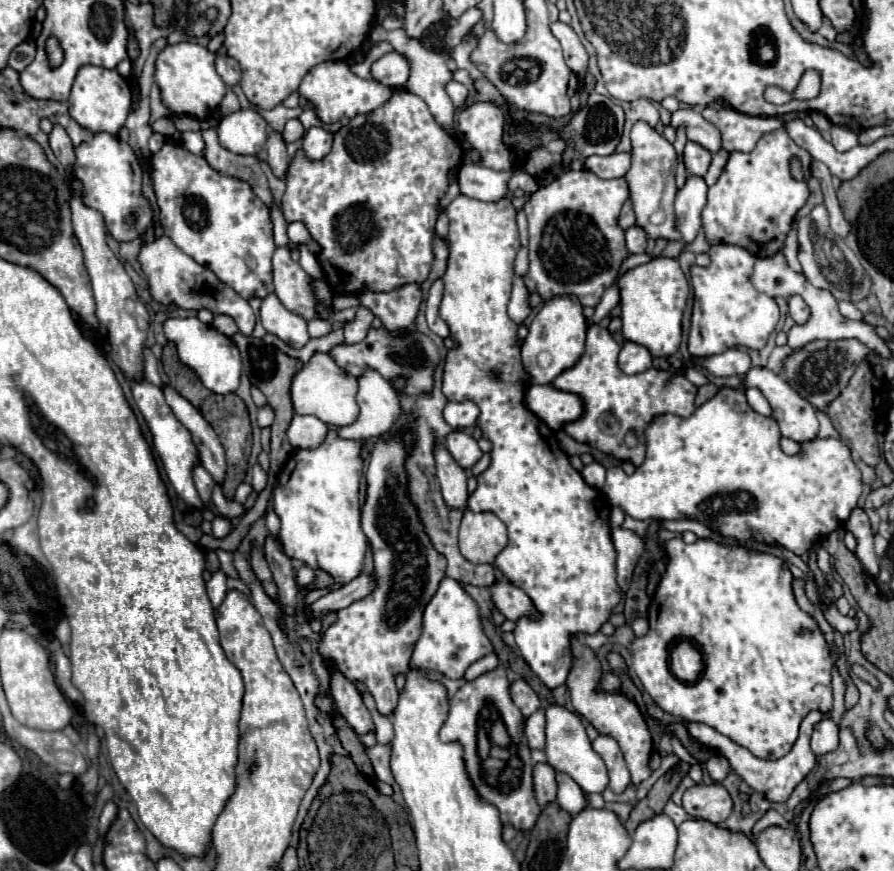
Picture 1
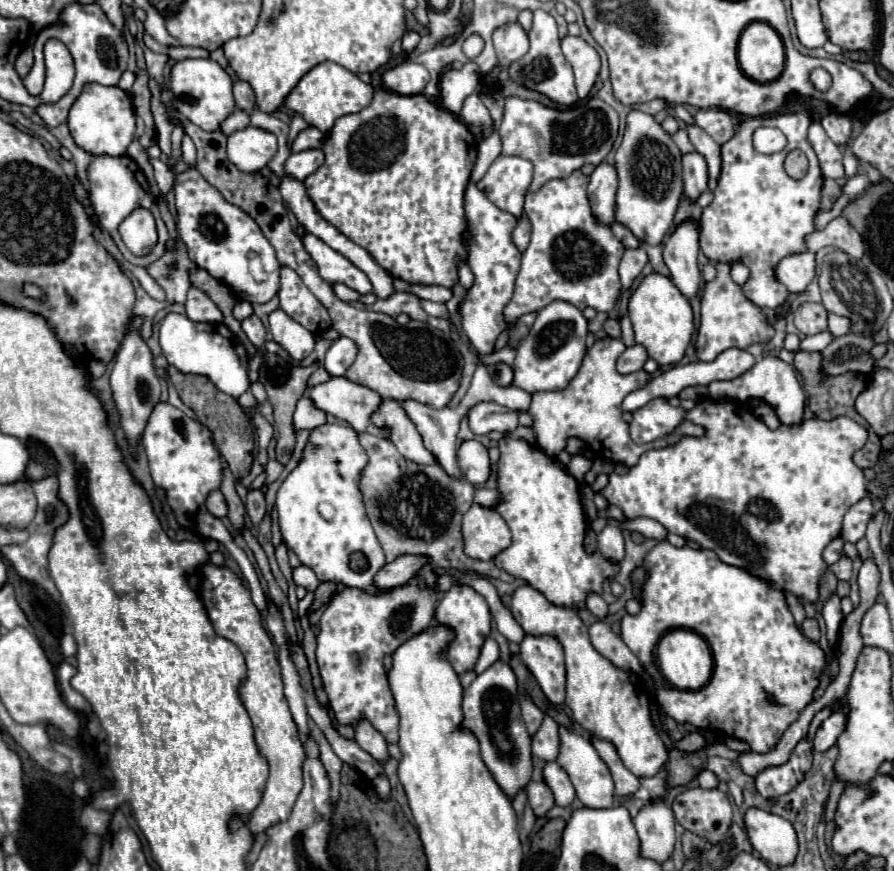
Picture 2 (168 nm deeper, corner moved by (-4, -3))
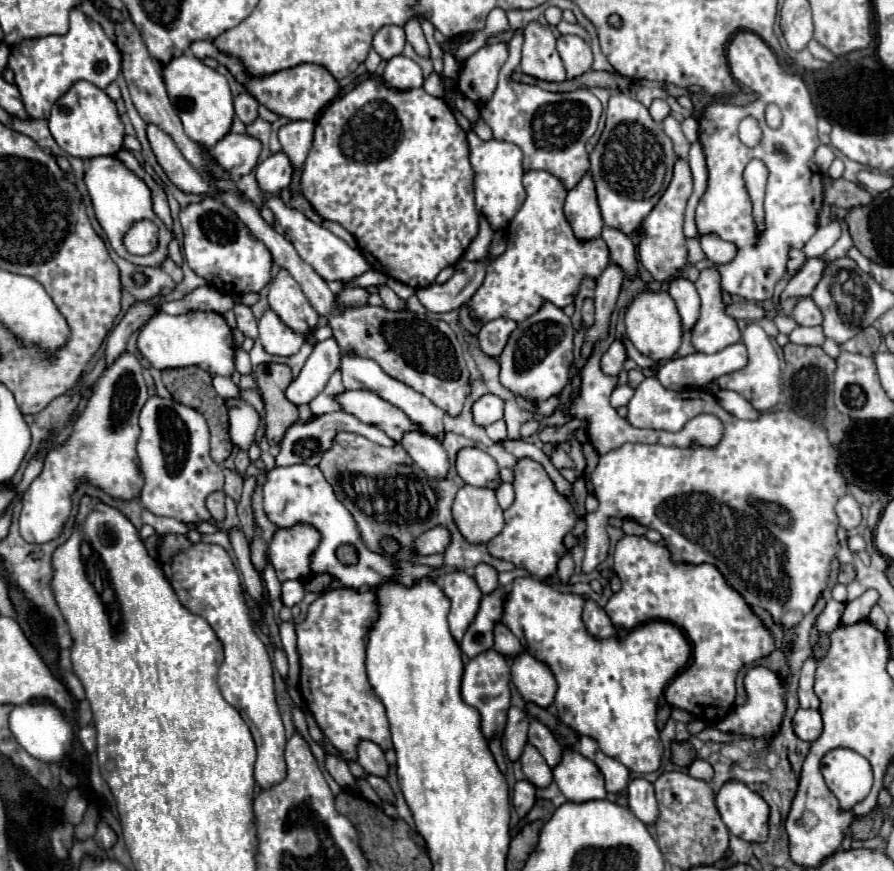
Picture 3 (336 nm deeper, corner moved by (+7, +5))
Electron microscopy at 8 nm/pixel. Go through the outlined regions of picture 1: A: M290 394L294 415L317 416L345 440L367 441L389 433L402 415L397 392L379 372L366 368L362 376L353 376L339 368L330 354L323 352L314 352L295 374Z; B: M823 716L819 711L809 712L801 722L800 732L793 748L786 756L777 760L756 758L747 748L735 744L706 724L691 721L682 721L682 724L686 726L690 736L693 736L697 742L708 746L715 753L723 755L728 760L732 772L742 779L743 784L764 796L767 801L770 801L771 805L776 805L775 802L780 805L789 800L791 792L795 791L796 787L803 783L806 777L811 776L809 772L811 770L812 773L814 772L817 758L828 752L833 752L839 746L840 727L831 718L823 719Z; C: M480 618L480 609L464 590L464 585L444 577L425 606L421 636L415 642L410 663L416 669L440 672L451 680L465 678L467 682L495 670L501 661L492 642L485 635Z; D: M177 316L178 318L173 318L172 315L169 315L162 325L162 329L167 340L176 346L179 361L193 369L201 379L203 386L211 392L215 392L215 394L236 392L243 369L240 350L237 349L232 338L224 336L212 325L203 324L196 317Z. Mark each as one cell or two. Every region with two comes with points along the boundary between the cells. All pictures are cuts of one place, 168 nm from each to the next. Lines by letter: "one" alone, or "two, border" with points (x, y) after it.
A: two, border (357, 377), (355, 398), (356, 404), (359, 407), (358, 416), (351, 423), (335, 428)
B: two, border (822, 718), (813, 727), (809, 739), (810, 750), (817, 757)
C: two, border (494, 652), (488, 652), (477, 659), (464, 672), (464, 677)
D: one

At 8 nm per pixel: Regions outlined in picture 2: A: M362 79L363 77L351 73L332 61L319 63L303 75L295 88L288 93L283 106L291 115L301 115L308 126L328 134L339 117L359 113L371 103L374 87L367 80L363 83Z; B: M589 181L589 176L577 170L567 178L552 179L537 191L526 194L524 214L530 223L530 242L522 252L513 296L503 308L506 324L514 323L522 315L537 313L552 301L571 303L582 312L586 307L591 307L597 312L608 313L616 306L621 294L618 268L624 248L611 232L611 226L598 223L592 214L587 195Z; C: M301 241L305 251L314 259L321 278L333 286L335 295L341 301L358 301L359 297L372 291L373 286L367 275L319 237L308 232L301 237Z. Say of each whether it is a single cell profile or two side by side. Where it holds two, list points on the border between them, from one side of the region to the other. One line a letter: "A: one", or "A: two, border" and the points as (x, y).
A: one
B: one
C: two, border (332, 285), (335, 283), (346, 284), (361, 295)

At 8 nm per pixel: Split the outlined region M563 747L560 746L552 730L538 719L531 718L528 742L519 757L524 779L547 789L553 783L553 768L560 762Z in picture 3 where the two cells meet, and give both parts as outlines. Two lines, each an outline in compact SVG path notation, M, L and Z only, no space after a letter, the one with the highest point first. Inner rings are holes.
M531 718L527 743L536 747L536 750L546 759L546 763L551 768L554 768L560 762L563 747L555 739L552 730L536 718Z
M530 743L524 747L519 762L522 765L524 779L535 785L536 788L547 789L553 783L553 768L546 763L546 759Z

